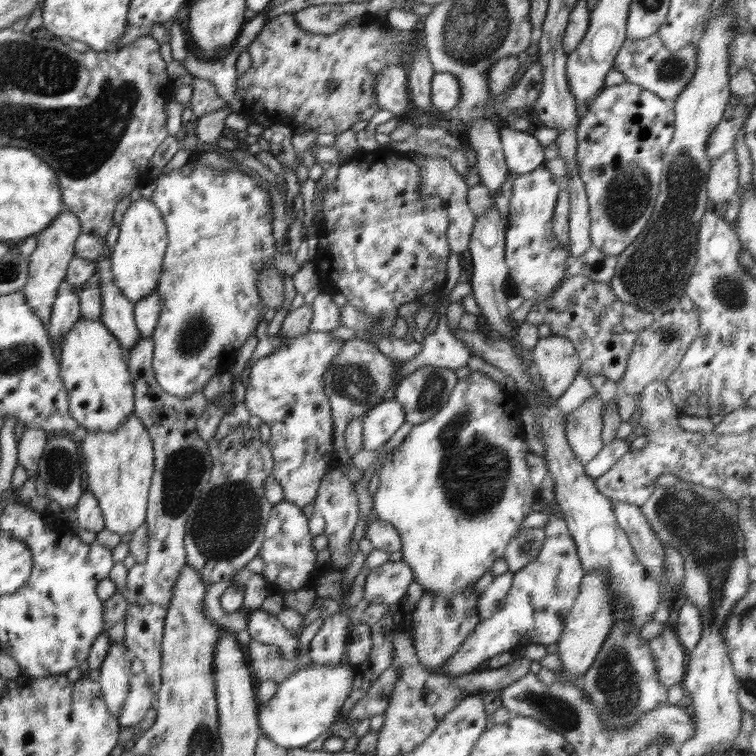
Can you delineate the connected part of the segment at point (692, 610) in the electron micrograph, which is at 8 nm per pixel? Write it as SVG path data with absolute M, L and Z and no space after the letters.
M686 601L680 608L674 630L686 654L692 653L702 634L702 611L692 601Z

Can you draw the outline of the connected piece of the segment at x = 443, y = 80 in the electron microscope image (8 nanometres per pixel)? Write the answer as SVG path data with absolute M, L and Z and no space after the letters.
M435 73L431 80L432 106L441 114L452 113L460 99L458 78L453 74Z

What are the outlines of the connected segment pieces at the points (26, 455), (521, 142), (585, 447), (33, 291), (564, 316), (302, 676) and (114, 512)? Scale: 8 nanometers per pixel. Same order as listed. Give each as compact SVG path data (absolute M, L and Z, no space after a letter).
M25 427L18 443L18 464L24 466L28 477L39 476L38 463L48 442L48 432L44 428Z
M503 123L499 134L505 163L510 172L526 174L544 166L544 147L531 130L514 130Z
M600 397L586 398L566 421L566 440L572 454L582 464L592 460L603 447L602 425L604 405Z
M63 211L58 214L52 226L35 236L38 246L28 258L28 278L22 292L46 327L52 320L53 305L57 301L58 288L65 282L67 268L75 257L75 242L80 234L79 221L74 214Z
M574 275L562 282L550 298L533 306L525 322L548 324L552 335L568 338L579 357L580 372L588 376L604 375L618 382L624 375L628 356L639 335L637 332L612 332L612 328L621 323L623 306L624 303L614 295L608 282L595 283L588 276Z
M338 663L334 666L310 665L294 671L278 683L276 693L260 706L257 716L261 733L282 749L306 748L327 732L341 715L341 707L352 690L354 668Z
M132 413L114 432L88 430L81 445L84 487L97 499L105 529L121 536L133 533L145 523L155 461L153 442L144 423Z

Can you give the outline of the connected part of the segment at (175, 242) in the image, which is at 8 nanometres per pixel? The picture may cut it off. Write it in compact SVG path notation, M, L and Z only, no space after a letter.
M189 162L180 168L176 168L169 173L161 175L156 179L156 189L150 200L158 207L162 213L163 220L168 236L168 247L165 251L162 274L159 278L157 291L163 297L164 306L162 312L158 316L158 322L154 329L152 339L154 339L153 362L152 367L157 383L162 390L168 394L178 396L180 398L190 397L194 391L204 390L206 383L214 376L226 372L235 362L240 347L248 340L250 335L256 334L256 327L259 322L269 313L263 311L264 304L260 301L256 280L258 273L265 264L271 264L275 250L275 240L273 238L273 218L272 207L268 194L258 186L257 180L250 177L246 173L240 174L233 169L208 168L208 166L200 166L200 164L190 164Z

